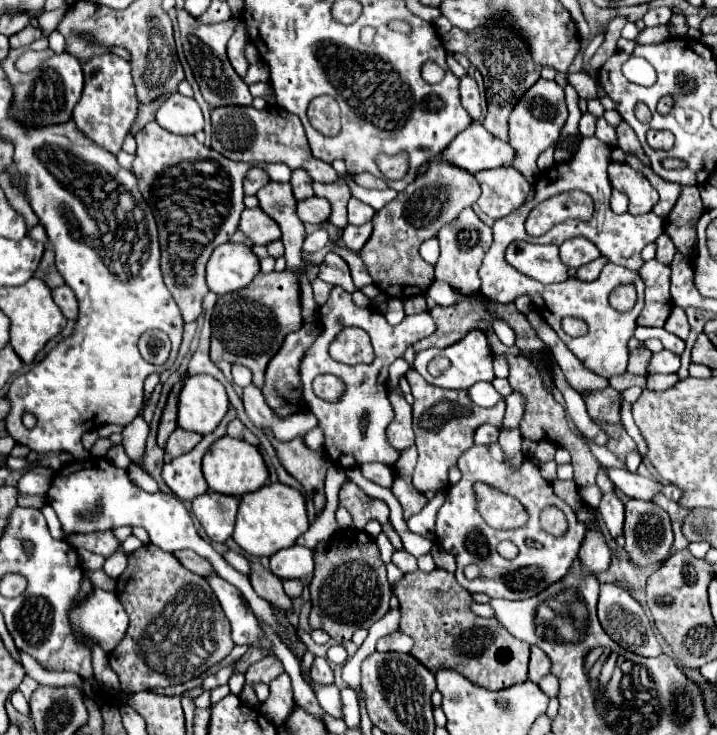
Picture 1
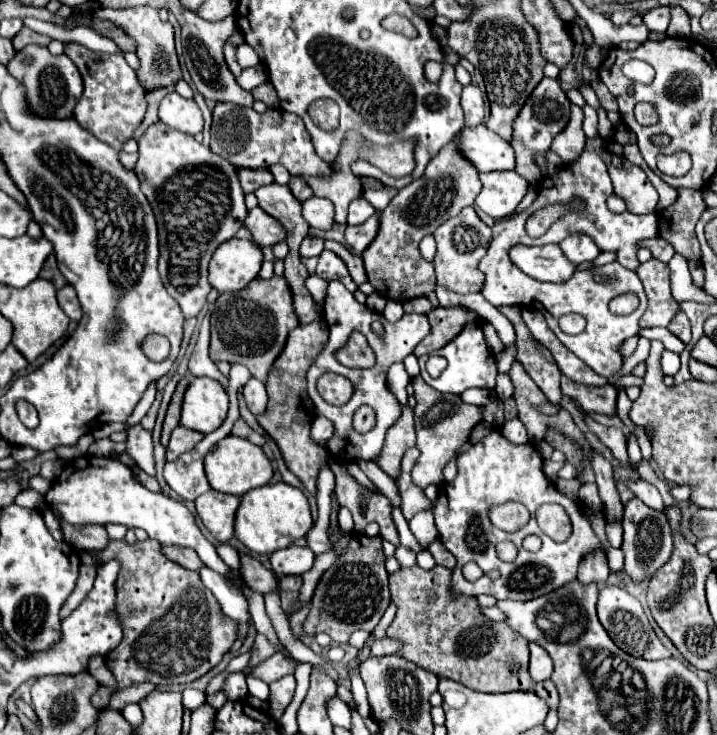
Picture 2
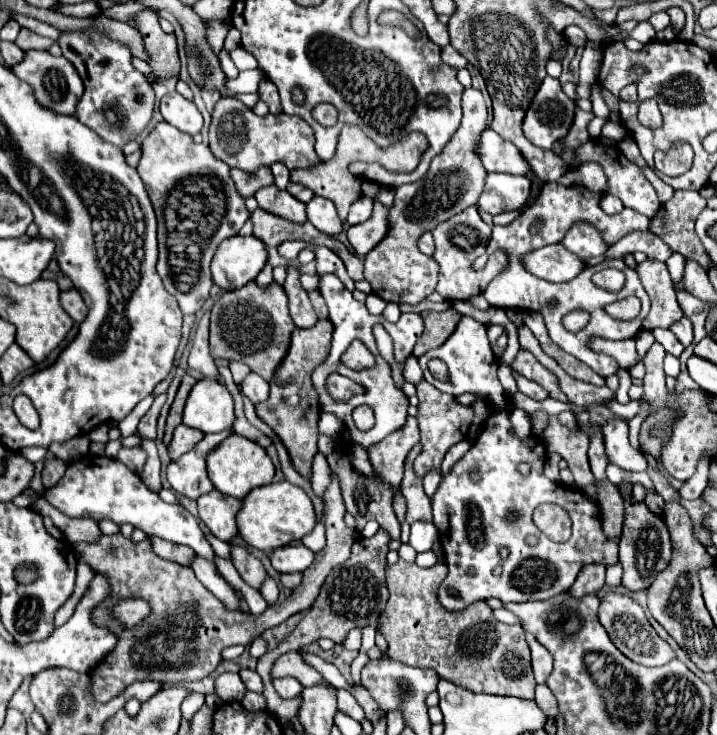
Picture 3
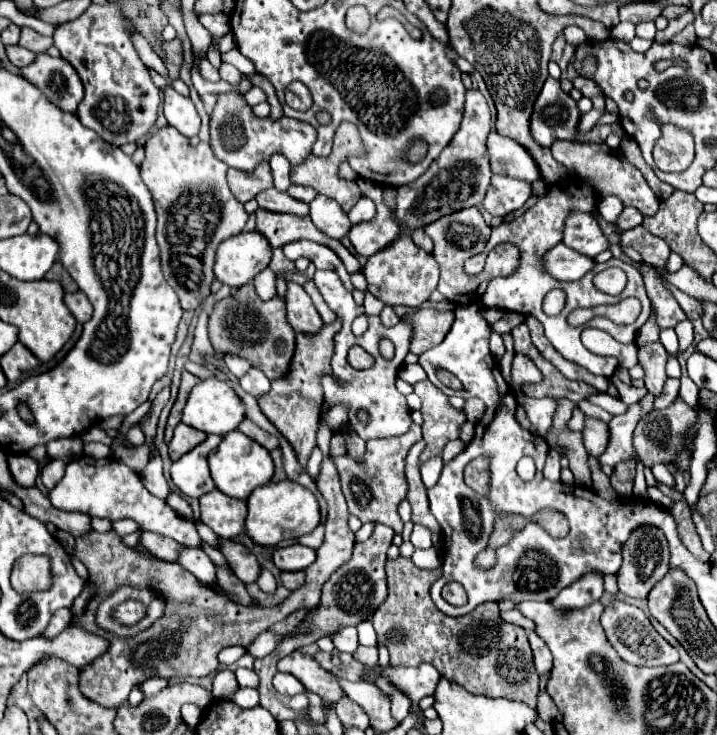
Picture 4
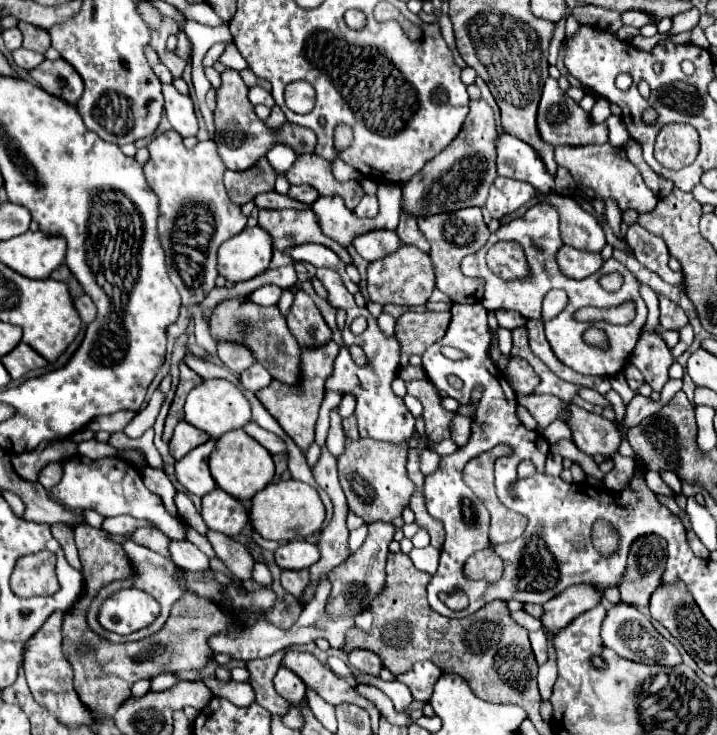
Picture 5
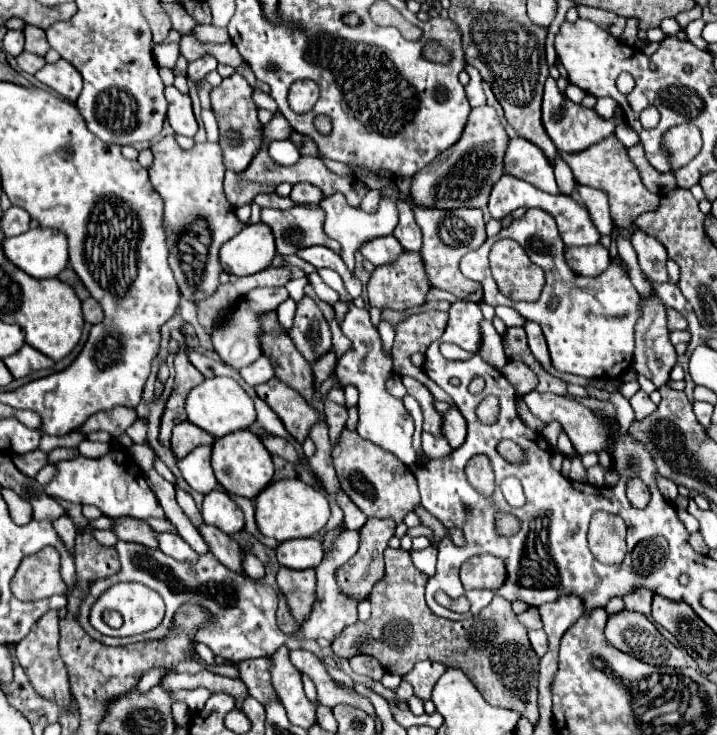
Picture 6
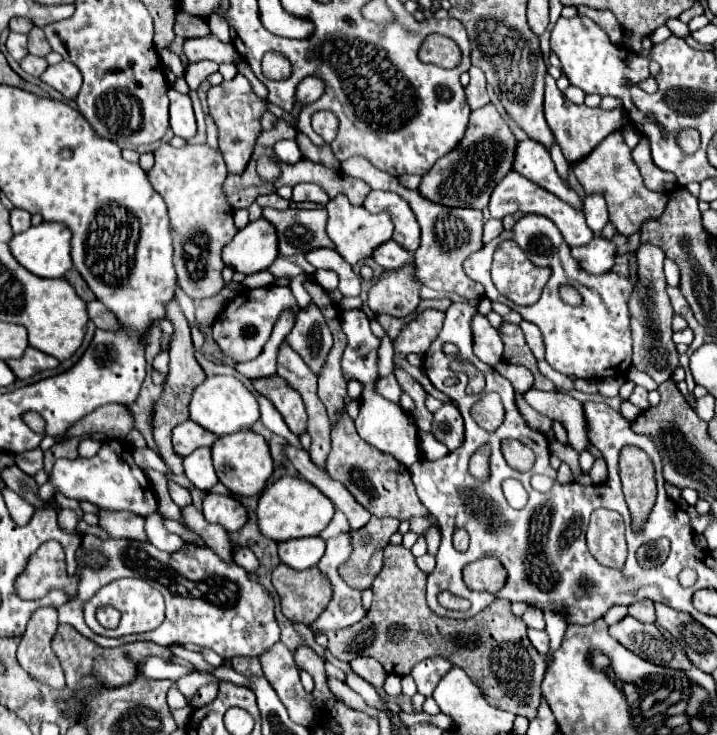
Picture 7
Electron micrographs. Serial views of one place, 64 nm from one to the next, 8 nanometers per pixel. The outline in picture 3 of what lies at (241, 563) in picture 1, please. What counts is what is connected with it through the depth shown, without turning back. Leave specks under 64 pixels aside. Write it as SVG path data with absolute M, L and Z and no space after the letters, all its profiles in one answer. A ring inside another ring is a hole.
M208 534L206 538L208 538L208 542L210 542L210 544L212 544L212 548L214 548L214 552L216 552L220 558L224 558L224 560L230 560L230 544L228 544L228 542L216 540L212 534Z

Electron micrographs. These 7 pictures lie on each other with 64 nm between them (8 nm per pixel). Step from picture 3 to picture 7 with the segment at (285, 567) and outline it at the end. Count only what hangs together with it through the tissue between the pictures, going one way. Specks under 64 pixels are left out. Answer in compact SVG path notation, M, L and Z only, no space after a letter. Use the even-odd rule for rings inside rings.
M296 538L278 544L280 562L294 570L306 570L320 562L326 550L326 542L322 538Z

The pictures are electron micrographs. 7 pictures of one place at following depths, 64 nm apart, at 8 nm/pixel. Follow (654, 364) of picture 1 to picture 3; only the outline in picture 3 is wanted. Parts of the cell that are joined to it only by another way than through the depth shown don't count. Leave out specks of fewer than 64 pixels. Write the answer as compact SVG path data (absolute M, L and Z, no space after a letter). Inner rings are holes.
M666 354L666 358L664 358L664 372L666 372L666 376L676 378L678 372L680 372L680 360L676 356L672 356L672 354Z

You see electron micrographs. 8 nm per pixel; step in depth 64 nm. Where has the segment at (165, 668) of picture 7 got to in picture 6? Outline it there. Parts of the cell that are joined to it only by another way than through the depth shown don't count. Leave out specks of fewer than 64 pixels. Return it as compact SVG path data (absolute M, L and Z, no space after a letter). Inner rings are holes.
M152 668L150 672L146 672L142 676L142 680L138 682L136 690L138 692L148 692L152 686L156 686L160 682L160 676L164 676L164 672L168 672L168 670L164 670L164 668Z

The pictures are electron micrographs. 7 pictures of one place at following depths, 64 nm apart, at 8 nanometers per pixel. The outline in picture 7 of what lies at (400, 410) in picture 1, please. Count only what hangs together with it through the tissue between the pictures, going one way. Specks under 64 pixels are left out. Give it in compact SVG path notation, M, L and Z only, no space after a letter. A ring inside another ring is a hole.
M344 414L342 420L332 428L332 452L328 456L326 470L332 478L342 482L354 496L354 500L362 504L372 516L390 516L398 520L410 520L412 516L428 516L428 510L418 500L408 468L404 468L404 464L400 464L394 456L388 456L364 442L358 436L354 422L348 414Z

